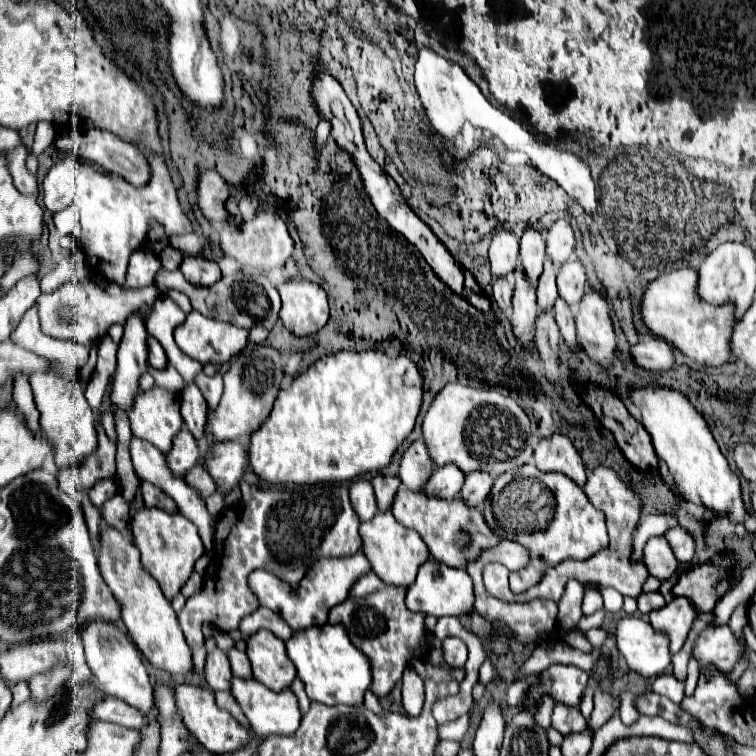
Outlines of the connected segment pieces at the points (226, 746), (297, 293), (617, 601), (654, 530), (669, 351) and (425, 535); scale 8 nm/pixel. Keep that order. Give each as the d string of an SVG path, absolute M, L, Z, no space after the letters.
M177 684L175 686L175 704L177 704L177 710L183 716L183 722L189 728L189 732L193 732L195 738L199 740L199 744L203 744L213 754L235 752L235 750L243 748L253 738L253 734L249 730L245 730L241 724L237 724L235 718L229 716L229 712L217 708L215 696L211 690L191 686L191 684L189 686Z
M303 278L301 280L289 280L289 282L279 286L279 294L281 294L281 302L283 302L281 320L283 320L285 328L289 332L293 332L295 336L299 336L299 338L311 336L327 324L329 304L327 304L327 294L319 284L315 284L311 280L303 280Z
M603 587L601 592L604 601L604 608L608 612L621 612L623 608L623 596L614 588Z
M659 514L659 516L645 516L641 520L641 524L637 526L635 530L635 536L633 536L633 556L631 560L637 562L639 560L639 554L641 554L641 548L645 546L645 542L655 536L655 534L663 534L667 532L669 528L673 528L677 524L677 520L669 514Z
M645 338L629 348L631 360L645 370L661 372L673 364L673 348L661 338Z
M401 488L393 500L391 512L397 522L401 522L405 528L415 530L423 542L427 544L431 556L437 562L443 562L451 568L465 568L471 560L475 560L483 548L495 546L501 542L501 538L495 532L489 532L483 516L475 508L465 508L459 498L455 500L437 500L427 498L423 492L409 492L407 488Z

